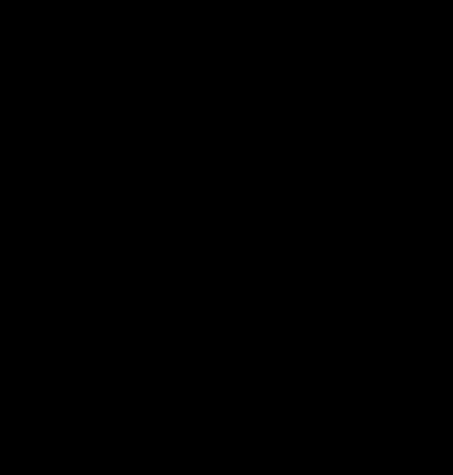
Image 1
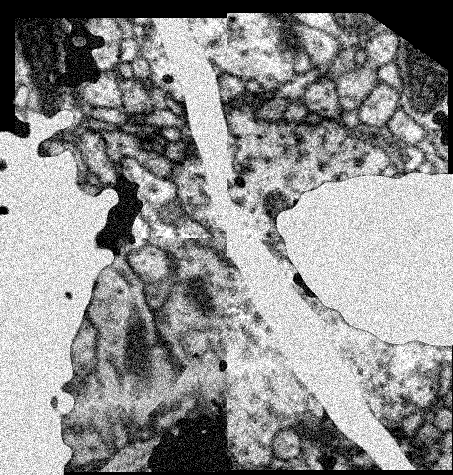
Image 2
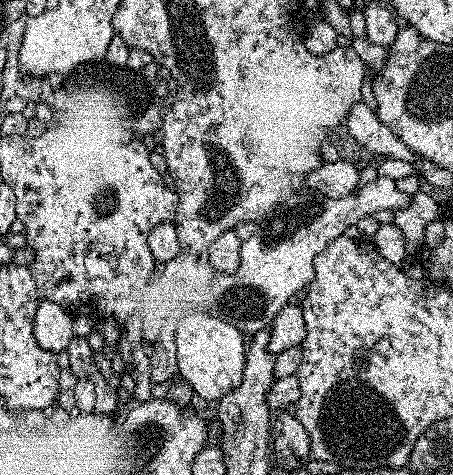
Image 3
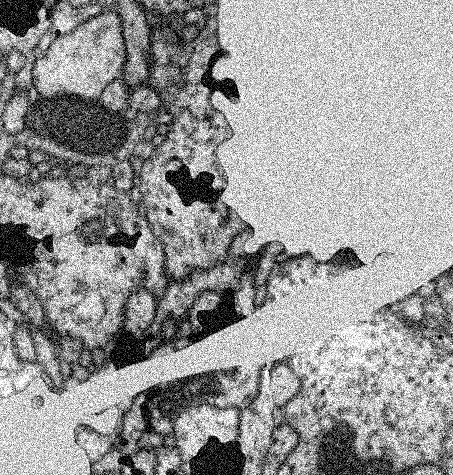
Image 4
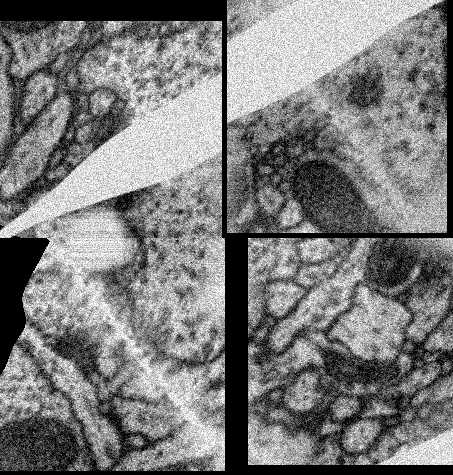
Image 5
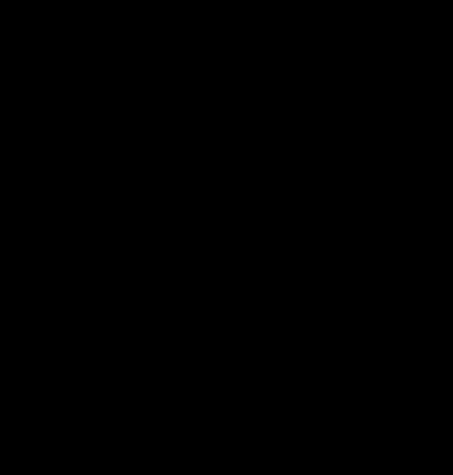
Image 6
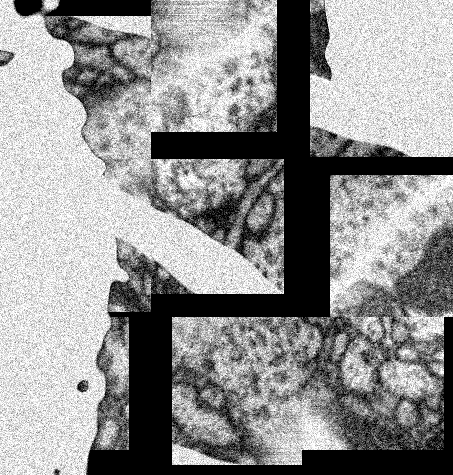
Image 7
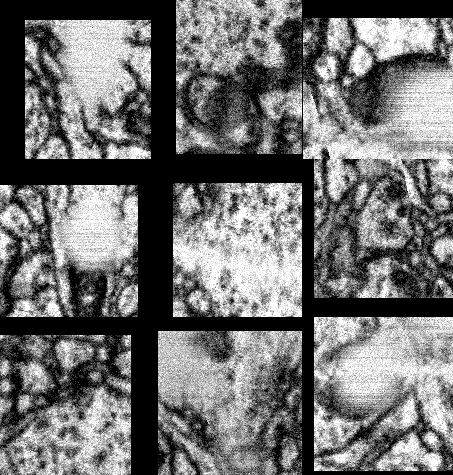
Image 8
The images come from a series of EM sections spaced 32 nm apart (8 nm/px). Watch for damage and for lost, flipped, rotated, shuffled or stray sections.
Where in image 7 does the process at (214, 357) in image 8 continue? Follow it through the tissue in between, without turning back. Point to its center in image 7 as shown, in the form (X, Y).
(200, 103)

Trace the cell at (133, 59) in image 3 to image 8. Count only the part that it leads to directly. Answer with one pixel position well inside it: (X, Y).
(324, 67)

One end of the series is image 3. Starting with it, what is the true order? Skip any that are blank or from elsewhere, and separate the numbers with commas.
3, 2, 7, 5, 4, 8

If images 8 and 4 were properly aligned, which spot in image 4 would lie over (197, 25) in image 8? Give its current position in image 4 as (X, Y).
(433, 414)

